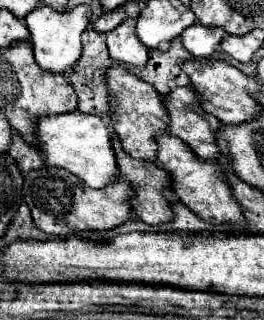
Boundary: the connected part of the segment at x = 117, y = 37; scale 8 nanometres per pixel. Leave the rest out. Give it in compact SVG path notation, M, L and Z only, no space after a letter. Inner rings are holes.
M127 18L121 26L107 32L107 48L113 60L121 60L131 66L145 66L149 48L145 48L145 44L137 38L135 22L137 20Z

